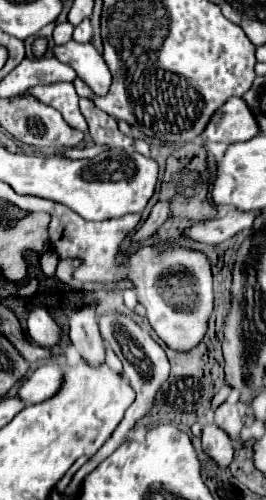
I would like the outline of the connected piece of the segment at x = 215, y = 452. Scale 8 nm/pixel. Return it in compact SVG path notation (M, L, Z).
M206 426L202 430L202 448L220 468L226 468L234 458L234 446L218 426Z

